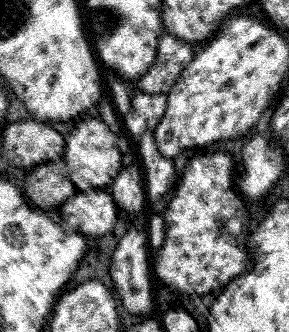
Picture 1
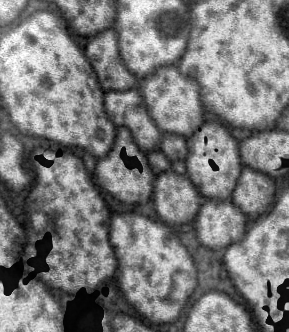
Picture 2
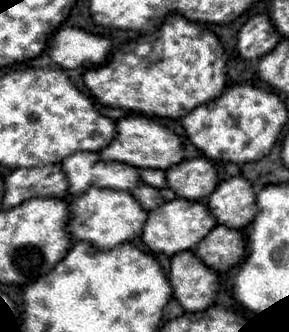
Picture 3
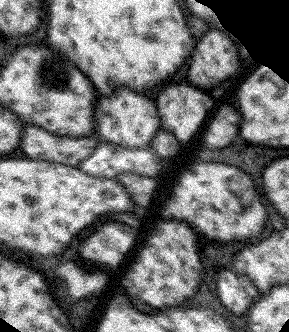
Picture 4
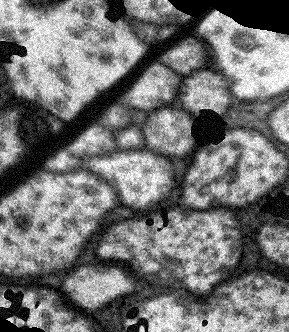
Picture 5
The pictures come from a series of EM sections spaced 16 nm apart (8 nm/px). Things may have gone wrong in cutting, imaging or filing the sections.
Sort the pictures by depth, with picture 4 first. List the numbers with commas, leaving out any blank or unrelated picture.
4, 2, 1, 3, 5

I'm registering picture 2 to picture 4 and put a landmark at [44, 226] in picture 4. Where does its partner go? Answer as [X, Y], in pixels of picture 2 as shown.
[33, 105]

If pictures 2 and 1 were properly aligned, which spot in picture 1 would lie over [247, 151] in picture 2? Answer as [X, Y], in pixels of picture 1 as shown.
[56, 144]

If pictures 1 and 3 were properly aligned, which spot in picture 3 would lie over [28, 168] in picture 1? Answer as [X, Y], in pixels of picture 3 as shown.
[214, 273]

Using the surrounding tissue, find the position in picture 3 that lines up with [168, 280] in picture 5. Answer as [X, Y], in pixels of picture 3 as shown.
[144, 42]

